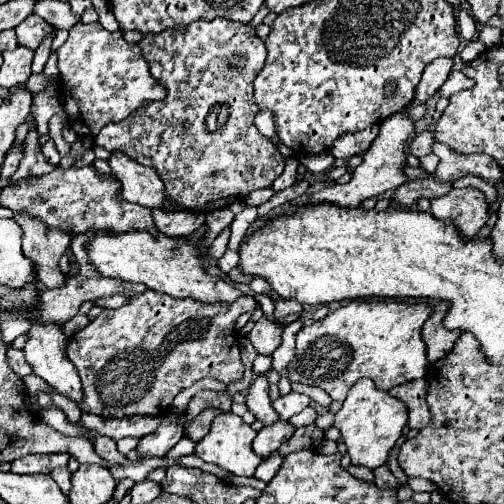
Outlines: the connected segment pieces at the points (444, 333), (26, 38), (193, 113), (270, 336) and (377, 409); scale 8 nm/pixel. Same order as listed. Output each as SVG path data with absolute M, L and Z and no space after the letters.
M442 300L438 302L428 302L432 306L432 316L424 322L424 328L422 328L422 340L426 344L426 356L428 356L428 362L434 364L436 360L444 358L452 348L454 348L454 342L456 338L460 336L460 332L450 332L444 328L442 324L442 318L444 314L448 312L448 302L444 304Z
M28 16L24 22L20 22L16 26L16 34L18 34L18 44L26 46L30 50L36 50L40 46L40 42L44 40L44 36L54 34L56 30L46 22L40 20L40 16Z
M222 18L214 22L200 20L188 24L188 28L146 34L140 42L140 50L152 76L166 86L168 94L162 102L150 102L126 120L104 126L94 138L94 146L124 152L138 164L154 168L166 186L166 196L174 198L182 210L200 208L202 214L210 214L230 206L234 200L244 200L252 190L270 188L274 178L284 170L284 156L254 126L254 116L260 110L254 102L254 78L266 62L264 42L256 36L254 28Z
M260 318L252 332L250 332L250 342L252 346L258 350L258 354L266 354L270 356L278 346L280 346L280 336L282 336L282 330L284 326L282 324L276 324L268 318Z
M358 380L356 386L348 392L344 406L340 412L334 414L334 426L340 430L342 440L348 448L348 454L352 458L352 464L366 466L370 470L376 470L378 466L386 464L388 452L396 444L396 440L402 436L402 428L406 426L408 414L400 400L394 400L388 392L376 390L372 380Z

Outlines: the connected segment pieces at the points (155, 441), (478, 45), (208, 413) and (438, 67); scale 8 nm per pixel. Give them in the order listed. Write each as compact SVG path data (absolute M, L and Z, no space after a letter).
M170 412L164 416L162 424L156 428L156 432L140 438L138 450L142 452L142 458L154 458L164 456L180 438L182 438L182 424L180 416L176 412Z
M474 38L474 40L470 40L462 50L460 50L460 58L464 60L464 62L472 62L478 54L482 54L484 52L484 44L478 40L478 38Z
M204 410L204 412L200 412L200 416L194 418L194 422L188 426L188 436L190 436L190 440L194 440L194 442L202 440L202 438L210 432L212 420L214 420L218 414L220 414L218 410Z
M438 58L432 64L428 64L420 84L416 86L412 104L424 104L426 100L430 100L436 94L436 90L446 82L450 70L452 70L452 58Z

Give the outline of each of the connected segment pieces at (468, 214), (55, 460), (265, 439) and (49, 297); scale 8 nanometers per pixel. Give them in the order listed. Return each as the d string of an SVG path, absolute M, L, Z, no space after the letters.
M452 188L448 194L440 196L440 198L434 198L430 202L430 214L434 218L450 218L462 236L466 238L474 238L478 234L478 230L486 224L488 220L488 202L486 202L486 196L484 192L480 192L478 188Z
M44 454L44 456L24 456L12 462L14 474L50 474L56 466L66 466L70 460L68 454Z
M278 420L276 424L262 428L254 438L254 444L252 444L254 452L258 456L270 456L272 452L276 452L282 446L282 442L286 442L294 434L294 430L296 428L284 420Z
M84 232L80 236L72 236L70 240L70 250L72 254L76 256L78 264L80 264L80 272L72 278L68 278L64 282L64 286L60 288L52 288L52 290L40 290L38 294L38 302L34 306L26 310L22 310L24 318L26 320L36 320L36 322L42 322L42 324L66 324L68 320L74 318L74 314L78 312L78 308L88 302L88 300L96 300L96 298L102 298L102 296L112 296L112 294L128 294L128 296L134 296L134 294L140 294L144 292L144 284L128 284L128 282L122 282L122 280L108 280L106 276L96 276L96 272L92 272L92 268L88 268L88 256L84 256L84 240L88 240L88 236L94 236L96 232Z

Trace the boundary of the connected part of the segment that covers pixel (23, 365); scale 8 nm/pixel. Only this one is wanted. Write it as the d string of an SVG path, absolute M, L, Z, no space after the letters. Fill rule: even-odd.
M10 348L10 350L8 350L8 364L10 364L10 368L12 368L18 376L22 376L22 378L28 376L28 374L32 374L32 368L30 368L30 364L26 362L22 350Z

